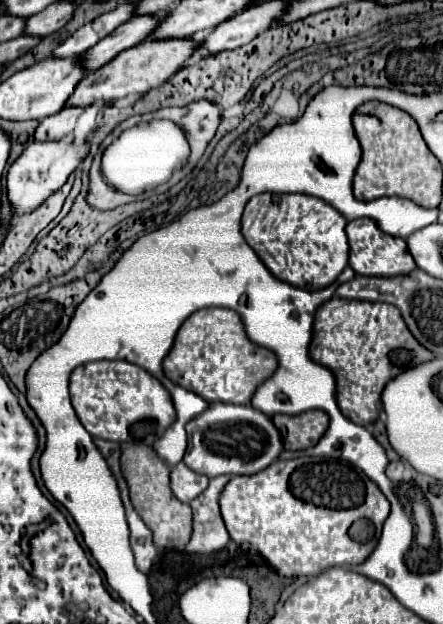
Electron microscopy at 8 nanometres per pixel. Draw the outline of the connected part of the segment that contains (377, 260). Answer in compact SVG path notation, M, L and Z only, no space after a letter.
M362 217L354 219L346 225L348 243L350 243L350 267L368 277L394 277L394 275L406 275L416 269L416 263L406 247L406 241L402 237L384 235L384 231L376 225L376 221Z

